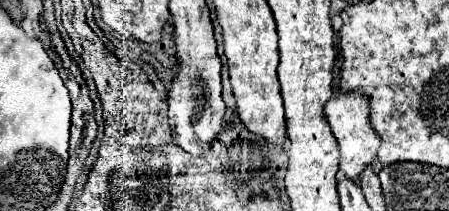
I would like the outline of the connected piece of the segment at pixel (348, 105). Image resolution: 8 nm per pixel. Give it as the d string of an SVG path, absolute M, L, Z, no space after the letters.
M335 91L325 105L325 117L327 117L331 131L341 149L339 169L349 179L357 179L359 173L373 161L373 157L377 155L377 149L379 149L377 131L373 129L373 125L369 125L369 97L361 97L359 93Z

